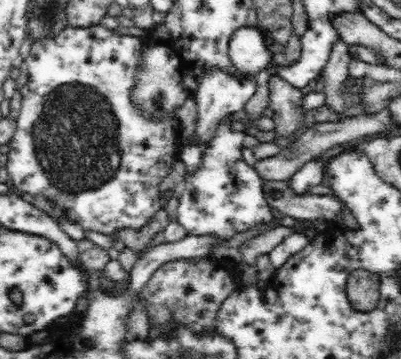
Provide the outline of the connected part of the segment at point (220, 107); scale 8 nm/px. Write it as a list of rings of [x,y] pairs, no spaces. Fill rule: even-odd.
[[[208,71],[204,74],[204,79],[200,81],[194,94],[197,109],[197,120],[193,126],[195,142],[185,143],[179,155],[180,160],[186,166],[187,173],[200,169],[204,149],[208,147],[210,139],[216,135],[220,121],[230,113],[246,109],[246,102],[256,94],[256,89],[256,82],[252,79],[238,79],[238,77],[227,75],[226,72],[222,71]]]

